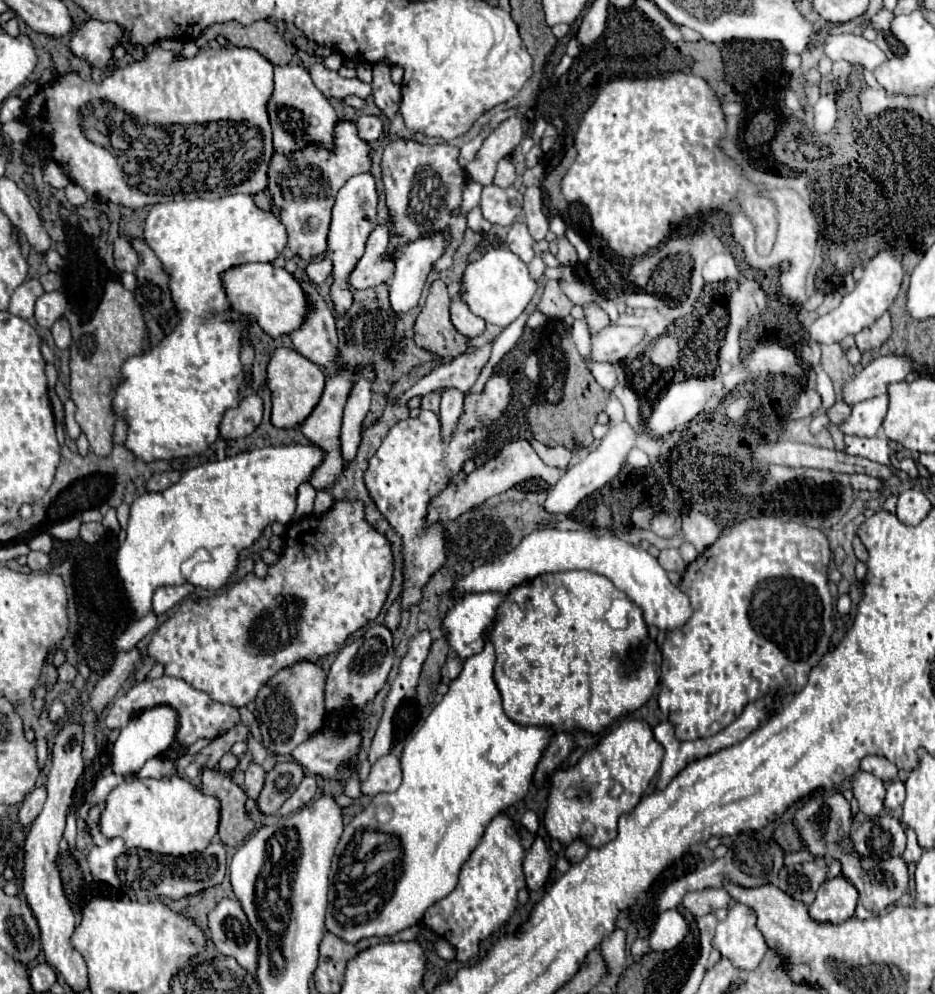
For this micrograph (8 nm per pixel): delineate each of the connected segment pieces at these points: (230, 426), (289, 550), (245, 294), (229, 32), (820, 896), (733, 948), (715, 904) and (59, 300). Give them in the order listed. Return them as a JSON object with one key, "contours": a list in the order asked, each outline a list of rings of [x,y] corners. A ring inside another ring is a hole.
{"contours":[[[[258,394],[246,396],[238,408],[230,408],[224,412],[220,422],[220,438],[224,440],[240,440],[256,430],[262,422],[262,398]]],[[[334,498],[332,506],[322,516],[314,518],[314,514],[308,514],[308,516],[300,518],[298,522],[290,522],[286,526],[284,540],[286,540],[286,544],[284,544],[282,554],[278,556],[278,560],[274,564],[268,566],[268,572],[266,572],[264,578],[258,578],[254,574],[246,574],[236,584],[226,588],[222,594],[216,594],[216,596],[210,596],[210,598],[186,598],[180,604],[180,608],[174,614],[170,614],[156,628],[156,632],[152,634],[152,640],[148,644],[148,656],[164,666],[164,674],[166,676],[176,676],[176,678],[186,680],[194,688],[206,692],[214,702],[228,704],[228,706],[234,706],[234,708],[242,708],[242,706],[246,706],[248,702],[252,702],[256,698],[260,686],[264,686],[278,670],[288,668],[288,666],[292,666],[296,662],[302,662],[302,660],[318,662],[322,656],[328,656],[328,654],[336,652],[346,642],[346,638],[350,634],[354,634],[356,630],[360,630],[364,624],[372,622],[378,616],[378,612],[382,610],[384,600],[386,600],[386,596],[390,592],[390,584],[392,584],[392,576],[394,576],[392,546],[390,546],[388,538],[382,532],[378,532],[376,528],[372,528],[366,522],[366,518],[364,518],[364,502],[362,500],[336,500]]],[[[244,264],[242,268],[232,268],[222,276],[228,300],[234,312],[254,318],[268,336],[288,336],[290,332],[302,328],[310,312],[310,298],[302,290],[300,282],[274,264]]],[[[232,20],[232,22],[222,24],[220,34],[226,36],[232,46],[248,46],[248,48],[258,50],[266,60],[270,60],[276,66],[288,64],[294,56],[294,48],[290,48],[284,42],[284,38],[280,44],[280,34],[276,26],[268,20],[252,22],[248,26]]],[[[838,876],[824,882],[818,888],[814,902],[808,906],[808,914],[816,922],[842,924],[854,914],[856,902],[858,902],[856,888],[846,878]]],[[[734,904],[728,916],[718,922],[712,948],[738,970],[754,970],[768,952],[768,944],[754,924],[754,912],[742,908],[742,904]]],[[[704,888],[704,890],[688,892],[682,900],[682,906],[694,916],[706,916],[720,908],[728,908],[730,902],[732,898],[724,888]]],[[[46,292],[36,300],[36,312],[34,318],[40,326],[52,328],[52,324],[64,314],[66,310],[66,298],[62,292]]]]}

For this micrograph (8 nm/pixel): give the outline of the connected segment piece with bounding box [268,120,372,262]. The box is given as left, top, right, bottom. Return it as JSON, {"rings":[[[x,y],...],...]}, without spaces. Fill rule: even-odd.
{"rings":[[[338,120],[334,126],[334,138],[334,150],[320,148],[318,144],[308,144],[290,154],[280,154],[274,150],[268,168],[268,194],[278,210],[280,222],[288,230],[288,248],[308,262],[326,252],[330,210],[336,200],[338,178],[342,188],[348,178],[370,172],[372,168],[368,142],[358,136],[354,120]]]}

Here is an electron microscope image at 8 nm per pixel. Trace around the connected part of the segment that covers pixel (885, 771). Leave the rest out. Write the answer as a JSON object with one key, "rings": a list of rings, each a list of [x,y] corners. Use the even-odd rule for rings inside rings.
{"rings":[[[866,756],[862,760],[860,768],[864,772],[870,772],[870,774],[878,776],[884,782],[892,782],[896,778],[896,774],[898,774],[898,768],[890,760],[886,760],[884,756]]]}

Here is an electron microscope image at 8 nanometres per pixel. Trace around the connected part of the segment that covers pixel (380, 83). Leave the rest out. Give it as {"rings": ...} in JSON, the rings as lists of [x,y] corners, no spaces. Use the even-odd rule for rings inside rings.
{"rings":[[[384,60],[374,64],[372,88],[374,88],[374,102],[384,112],[384,116],[392,120],[396,114],[396,108],[400,108],[400,86],[392,82],[390,64],[386,64]]]}

